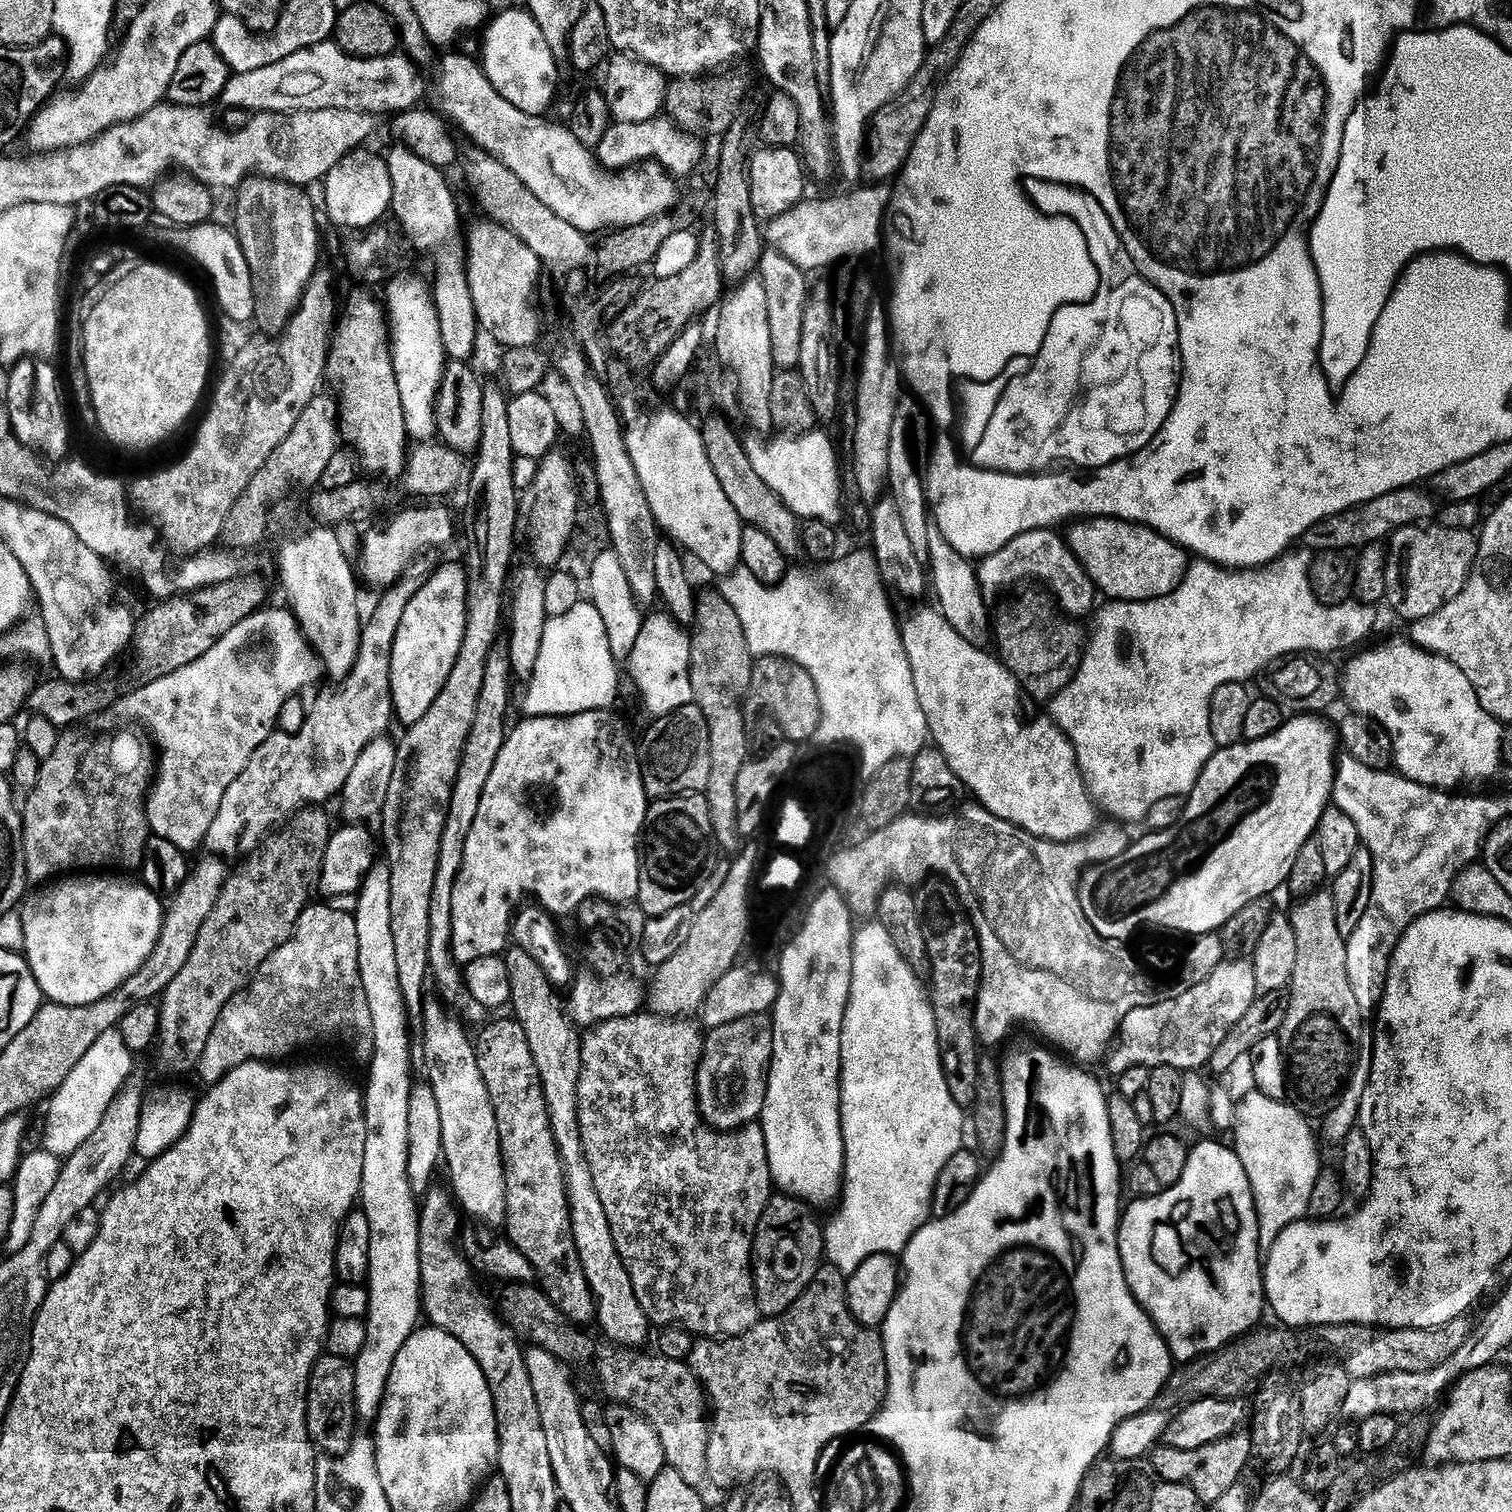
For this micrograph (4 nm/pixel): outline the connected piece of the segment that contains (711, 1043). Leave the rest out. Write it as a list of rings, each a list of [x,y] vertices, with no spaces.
[[[765,1014],[763,1016],[751,1016],[750,1018],[742,1018],[741,1020],[735,1020],[733,1024],[727,1024],[726,1026],[718,1026],[711,1029],[704,1036],[704,1055],[700,1057],[700,1068],[696,1071],[696,1098],[700,1106],[700,1114],[705,1124],[710,1128],[715,1128],[721,1132],[735,1132],[744,1127],[746,1124],[750,1124],[759,1121],[762,1110],[764,1109],[764,1103],[766,1102],[766,1086],[768,1085],[768,1071],[772,1065],[772,1017]]]

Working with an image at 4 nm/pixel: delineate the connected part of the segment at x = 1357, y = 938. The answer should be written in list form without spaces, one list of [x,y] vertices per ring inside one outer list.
[[[1344,754],[1341,757],[1341,760],[1339,757],[1334,764],[1332,800],[1334,801],[1335,807],[1342,809],[1350,818],[1350,822],[1354,822],[1354,826],[1358,826],[1361,845],[1368,849],[1368,853],[1372,855],[1372,861],[1374,862],[1374,882],[1372,883],[1372,893],[1370,894],[1370,906],[1366,906],[1366,914],[1362,914],[1362,922],[1358,922],[1358,930],[1354,930],[1354,934],[1346,937],[1346,974],[1350,974],[1350,990],[1354,990],[1354,998],[1358,1001],[1361,1013],[1368,1014],[1369,1012],[1369,1014],[1372,1014],[1379,1009],[1380,1000],[1386,990],[1386,978],[1390,970],[1392,955],[1398,946],[1398,942],[1404,937],[1404,931],[1419,916],[1425,916],[1428,912],[1443,909],[1449,903],[1452,894],[1452,883],[1456,881],[1456,873],[1477,863],[1481,859],[1484,842],[1487,840],[1489,832],[1497,824],[1505,823],[1506,817],[1492,816],[1493,797],[1491,795],[1466,794],[1465,796],[1456,796],[1460,794],[1453,794],[1451,791],[1438,788],[1427,788],[1418,782],[1408,780],[1406,777],[1401,776],[1399,771],[1389,770],[1379,772],[1378,770],[1370,770],[1370,766],[1362,766],[1362,762],[1358,762],[1353,756]]]

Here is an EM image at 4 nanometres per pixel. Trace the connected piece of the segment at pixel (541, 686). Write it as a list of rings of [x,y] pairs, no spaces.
[[[590,606],[575,607],[567,614],[562,614],[554,617],[549,617],[544,624],[541,646],[539,646],[538,660],[535,662],[535,668],[532,670],[532,675],[527,681],[528,690],[524,698],[525,713],[528,714],[571,714],[574,712],[593,712],[594,709],[608,710],[618,694],[618,662],[613,658],[610,652],[609,639],[606,635],[606,626],[600,617],[595,615],[595,609]]]

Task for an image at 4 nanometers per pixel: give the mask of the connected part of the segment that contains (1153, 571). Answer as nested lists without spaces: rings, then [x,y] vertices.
[[[1084,518],[1073,523],[1066,532],[1068,549],[1076,556],[1086,570],[1086,574],[1096,583],[1101,593],[1108,595],[1109,601],[1125,600],[1126,602],[1146,602],[1170,594],[1184,580],[1190,563],[1190,556],[1185,549],[1168,540],[1152,528],[1143,524],[1129,524],[1126,520],[1111,518]]]

